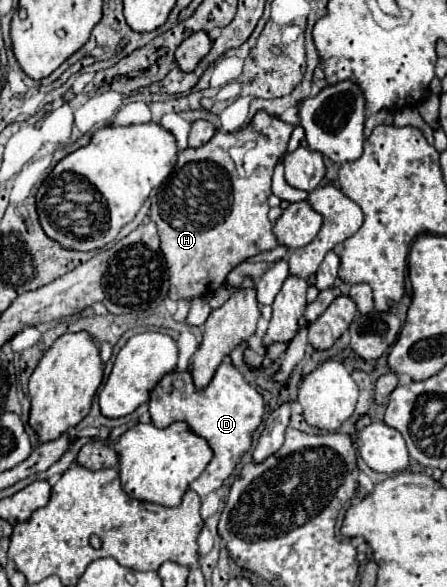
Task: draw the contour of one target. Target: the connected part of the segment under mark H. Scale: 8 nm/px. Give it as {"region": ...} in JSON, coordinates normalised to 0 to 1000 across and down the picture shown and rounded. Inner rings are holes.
{"region":[[[575,191],[570,198],[566,198],[566,204],[544,218],[544,221],[535,221],[535,225],[517,225],[517,228],[499,228],[499,225],[485,225],[477,235],[472,235],[472,242],[463,242],[459,249],[450,249],[450,252],[418,252],[418,256],[405,256],[400,259],[400,273],[396,273],[396,279],[391,279],[391,290],[378,296],[378,303],[338,330],[338,358],[333,358],[333,368],[338,368],[338,375],[351,382],[351,392],[356,392],[356,405],[360,405],[360,429],[365,429],[365,436],[369,436],[369,446],[374,446],[374,457],[378,457],[378,508],[383,511],[400,511],[400,508],[441,508],[441,504],[472,504],[490,487],[499,487],[503,480],[508,480],[508,470],[512,470],[512,463],[526,457],[526,453],[535,453],[544,443],[553,443],[557,436],[570,436],[570,433],[579,433],[579,429],[593,429],[593,426],[611,426],[615,419],[620,419],[620,405],[615,405],[615,399],[611,399],[611,382],[602,378],[602,371],[597,371],[597,361],[602,361],[602,348],[597,348],[597,337],[606,334],[606,300],[611,300],[611,286],[615,286],[615,279],[624,276],[624,269],[638,262],[638,256],[642,256],[642,242],[647,242],[647,235],[651,235],[651,225],[655,225],[655,211],[642,211],[642,208],[633,208],[629,201],[620,201],[620,198],[606,198],[606,194],[597,194],[597,191]],[[548,242],[570,242],[570,252],[562,252],[557,259],[553,259],[553,266],[548,266],[548,300],[544,303],[535,303],[535,296],[530,296],[530,286],[526,286],[526,276],[517,273],[517,266],[512,266],[512,252],[517,249],[535,249],[535,245],[548,245]]]}

